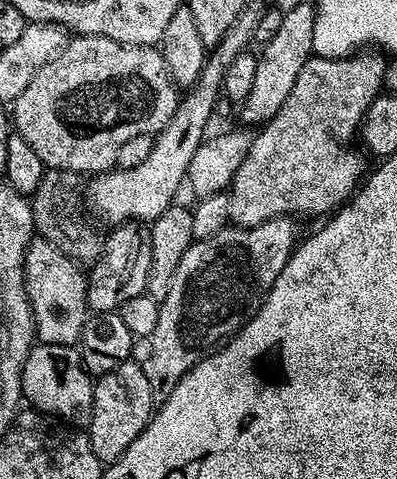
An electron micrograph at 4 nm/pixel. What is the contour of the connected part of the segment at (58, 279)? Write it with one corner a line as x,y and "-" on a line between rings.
37,236
25,253
25,291
33,309
37,338
49,346
76,347
83,332
83,322
90,317
89,283
86,271
73,262
55,244

